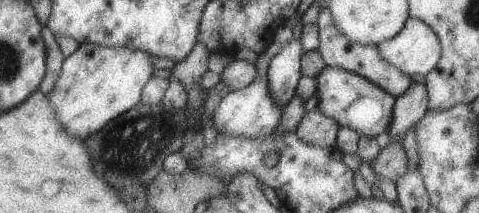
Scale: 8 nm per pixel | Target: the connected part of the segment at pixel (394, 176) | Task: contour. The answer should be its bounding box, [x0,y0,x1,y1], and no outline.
[371,141,408,184]

